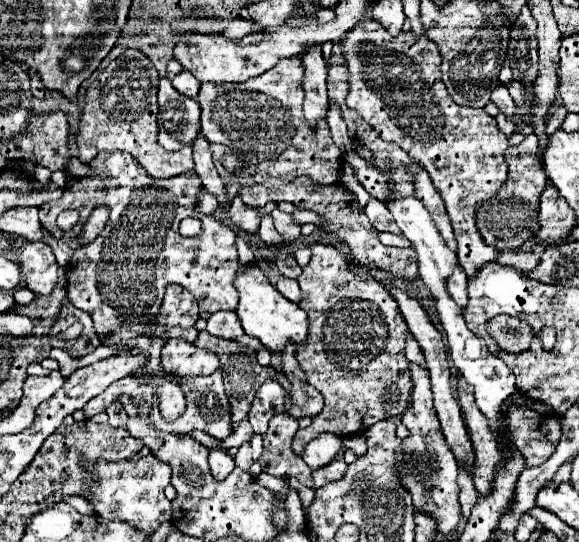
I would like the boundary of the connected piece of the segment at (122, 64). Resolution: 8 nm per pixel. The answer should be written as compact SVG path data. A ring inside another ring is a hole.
M126 50L112 60L86 90L86 104L76 134L78 158L90 162L100 150L126 150L154 178L170 178L192 170L194 160L188 144L178 152L168 152L158 144L156 84L158 72L140 50Z

